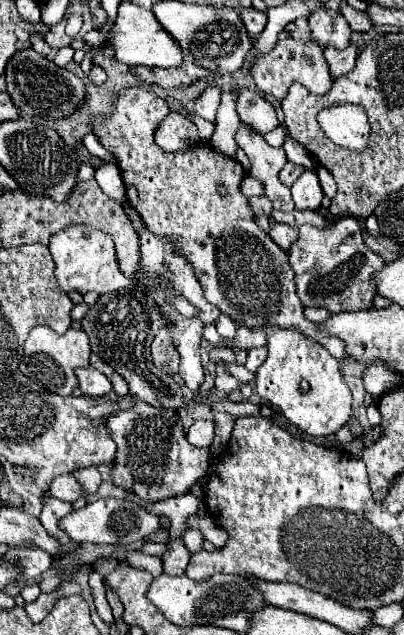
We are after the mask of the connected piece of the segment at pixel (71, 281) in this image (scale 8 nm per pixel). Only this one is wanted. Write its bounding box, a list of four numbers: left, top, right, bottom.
[48,224,130,294]

